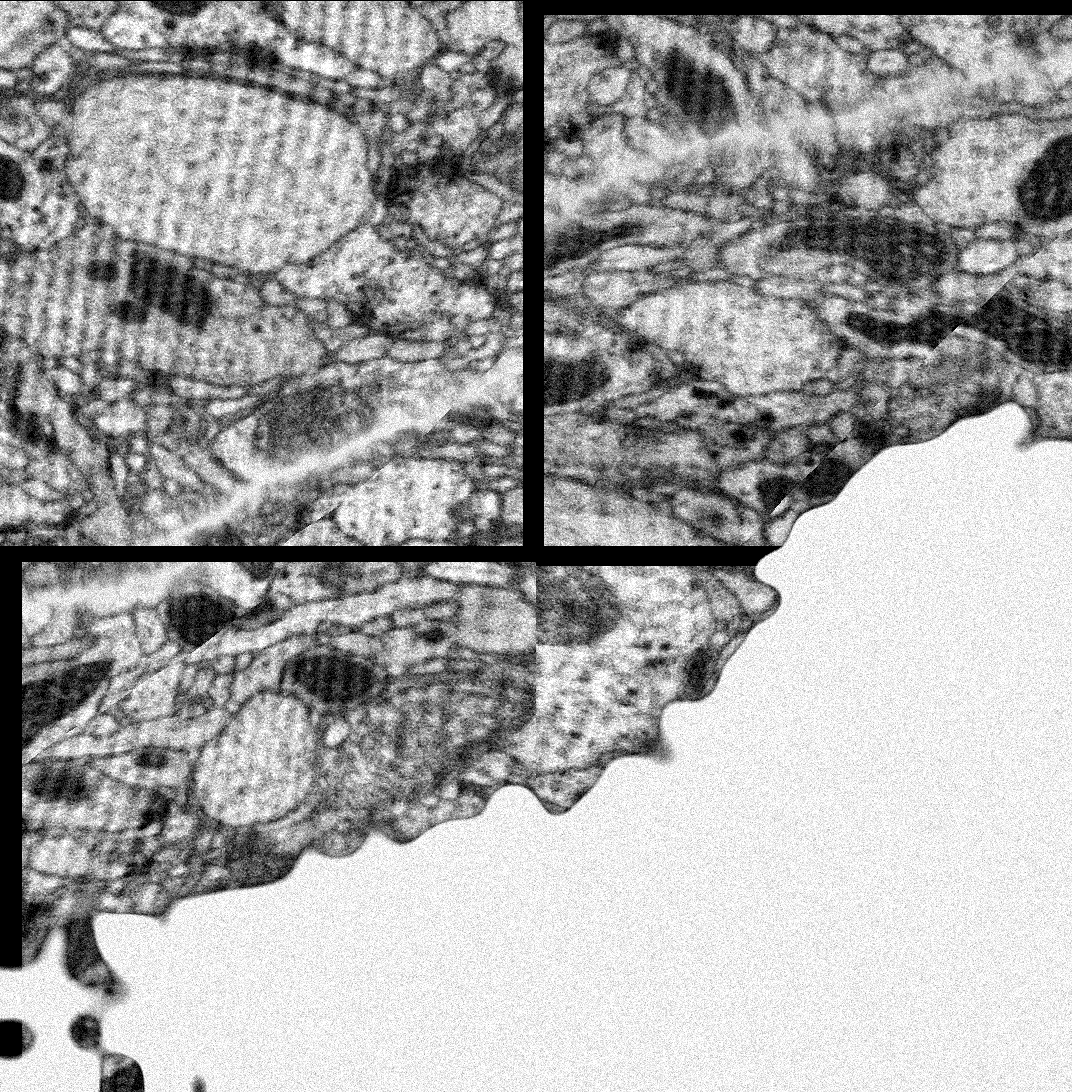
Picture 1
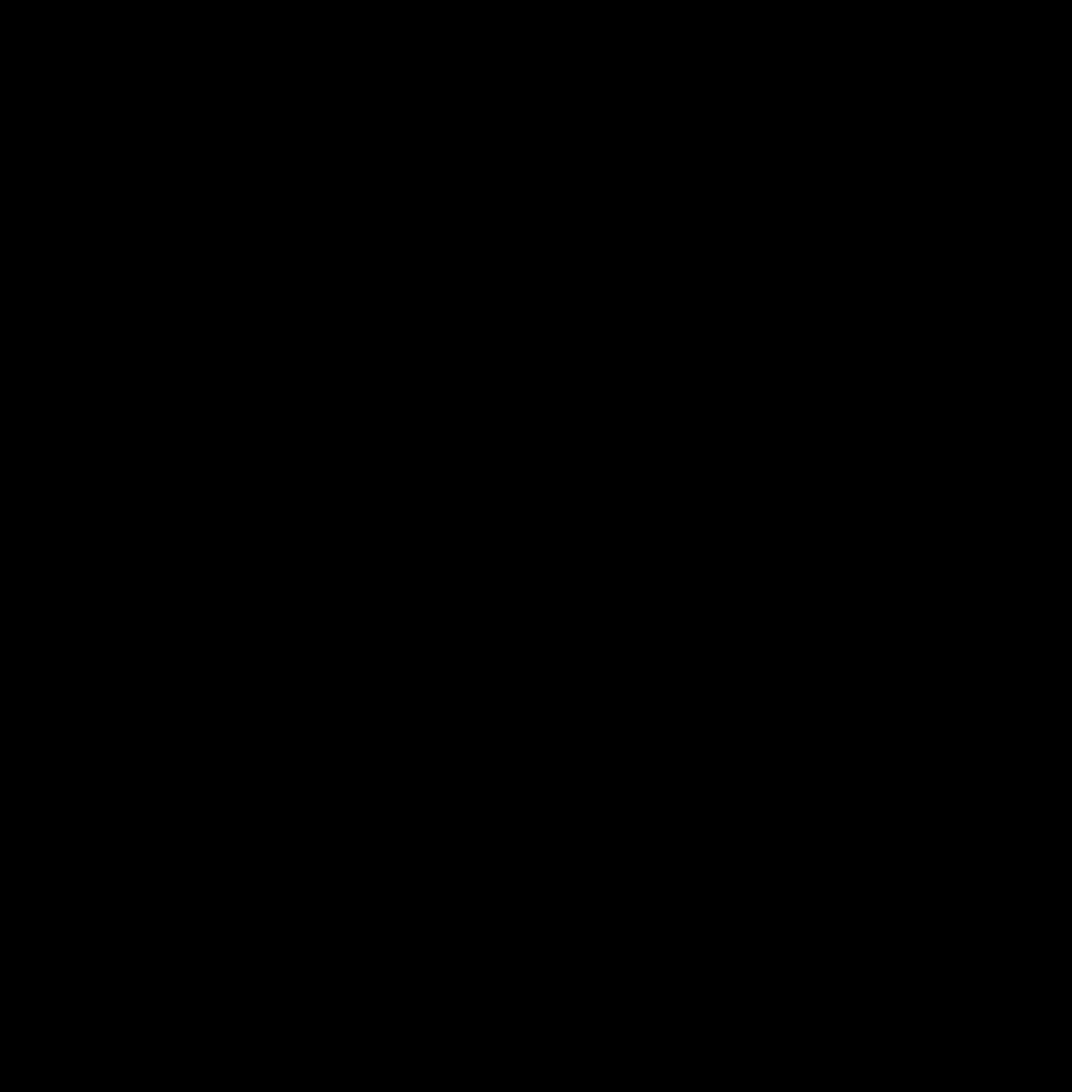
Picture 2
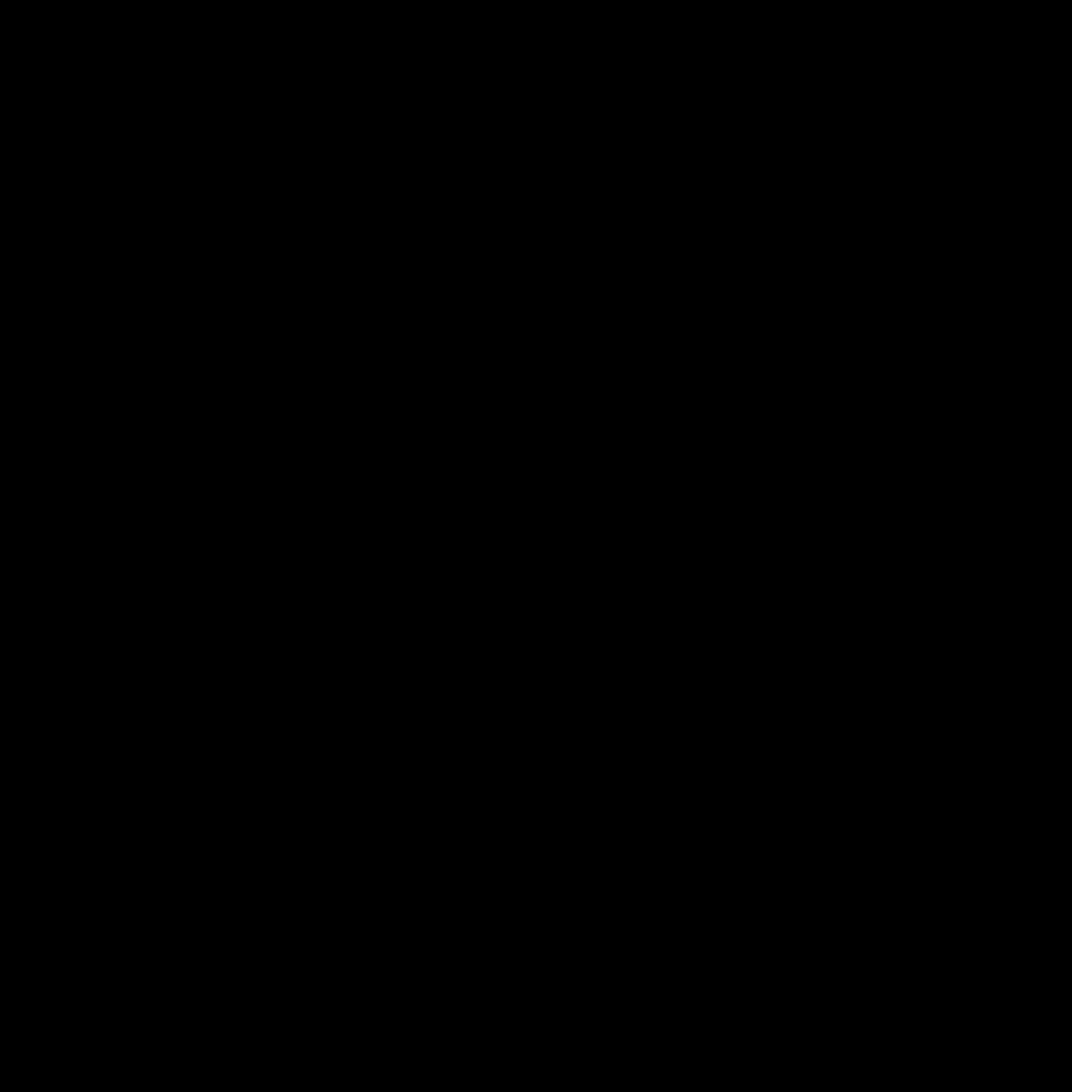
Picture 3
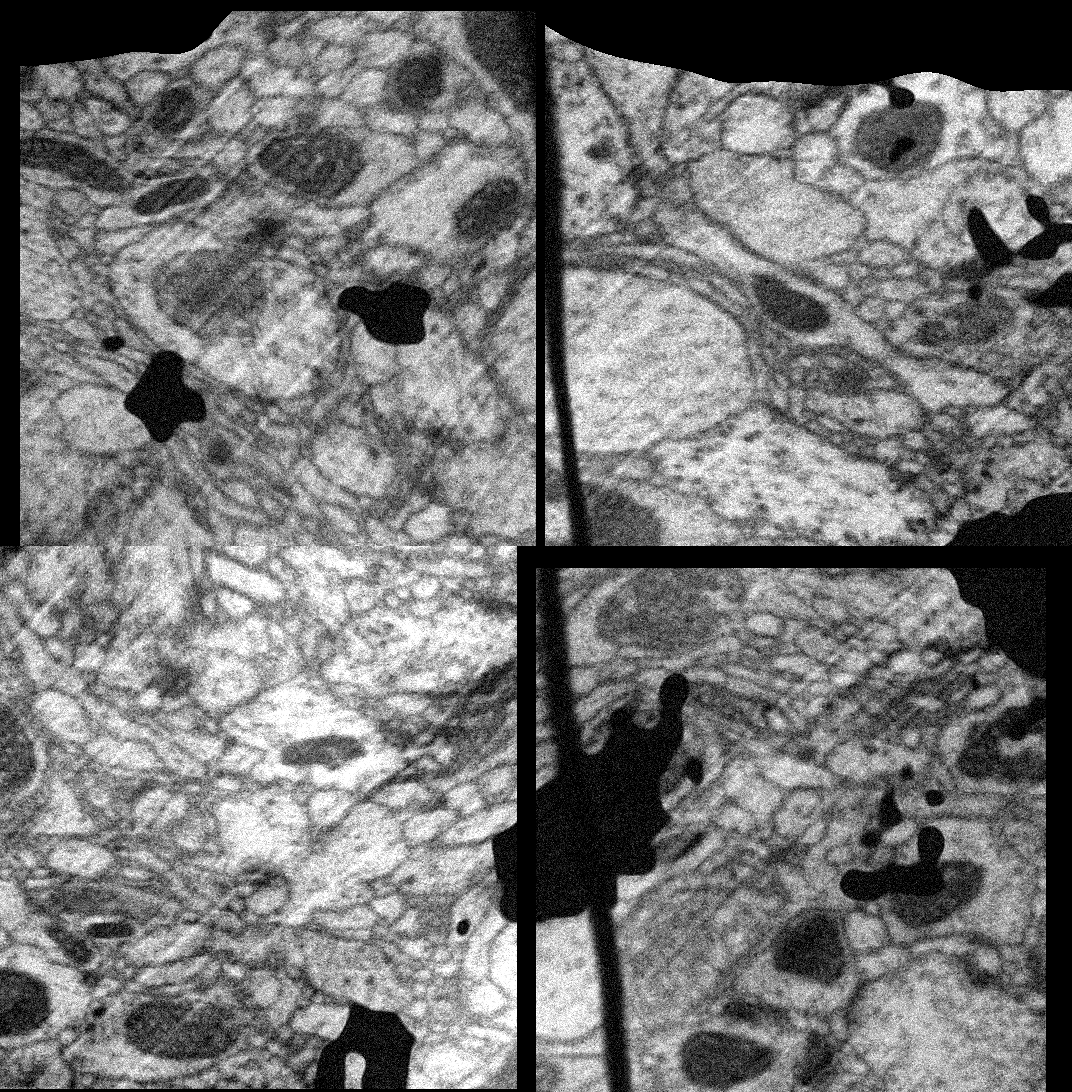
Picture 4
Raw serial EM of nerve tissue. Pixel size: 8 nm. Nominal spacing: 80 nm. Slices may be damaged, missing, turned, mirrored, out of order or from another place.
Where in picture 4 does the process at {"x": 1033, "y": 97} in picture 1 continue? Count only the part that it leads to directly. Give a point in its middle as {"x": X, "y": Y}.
{"x": 329, "y": 805}

